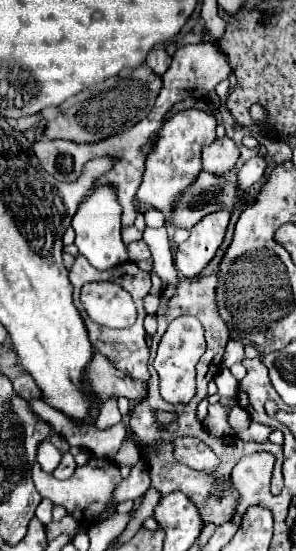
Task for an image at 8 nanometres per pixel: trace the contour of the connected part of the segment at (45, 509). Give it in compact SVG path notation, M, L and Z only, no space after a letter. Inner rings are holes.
M43 498L41 503L37 506L35 510L35 516L40 520L44 525L47 525L52 521L52 510L54 504L47 498Z

